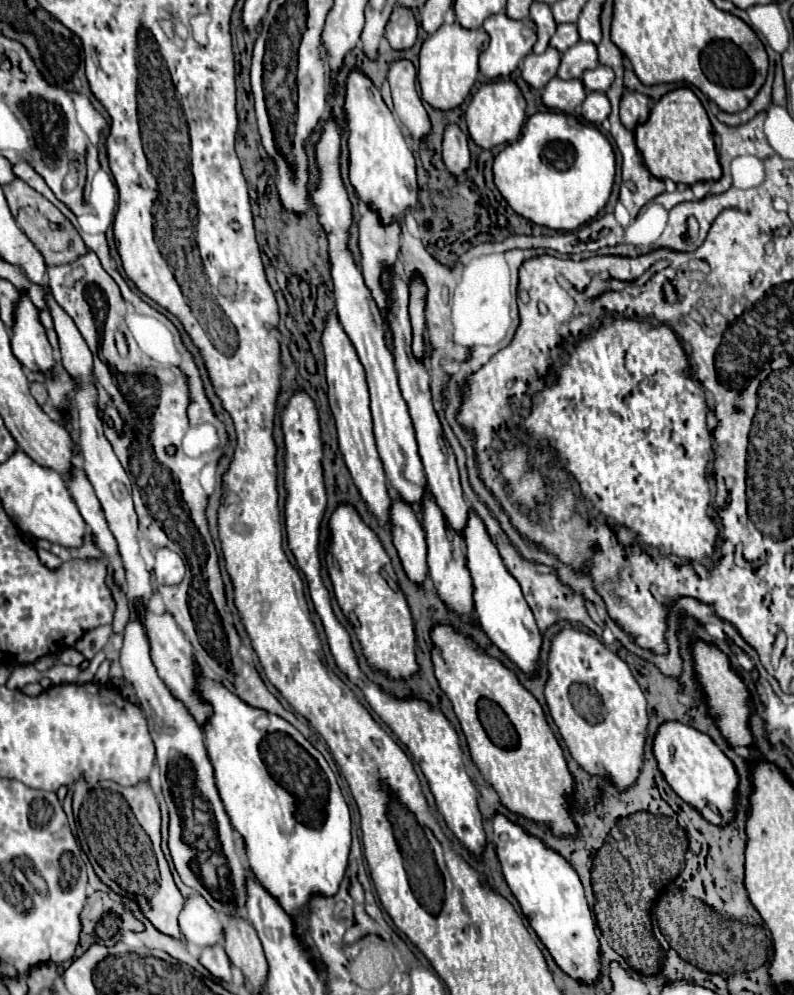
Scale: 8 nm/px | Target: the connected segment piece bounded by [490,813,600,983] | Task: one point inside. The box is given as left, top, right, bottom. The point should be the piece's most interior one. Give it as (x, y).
(548, 889)

